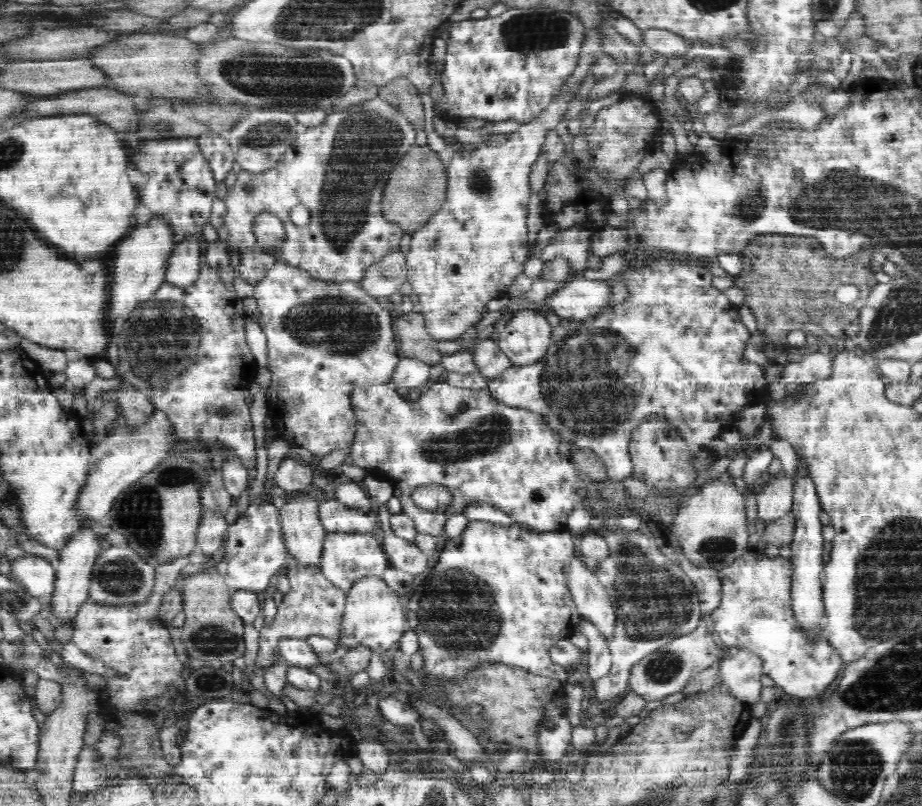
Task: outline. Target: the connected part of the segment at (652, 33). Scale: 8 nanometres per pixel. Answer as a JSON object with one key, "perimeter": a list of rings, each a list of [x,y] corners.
{"perimeter":[[[650,28],[642,31],[642,36],[646,47],[667,58],[685,56],[692,45],[682,36],[666,29]]]}

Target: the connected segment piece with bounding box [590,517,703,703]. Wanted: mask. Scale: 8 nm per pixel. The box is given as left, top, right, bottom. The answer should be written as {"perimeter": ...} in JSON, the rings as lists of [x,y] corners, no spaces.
{"perimeter":[[[611,517],[610,520],[614,532],[605,538],[610,555],[598,564],[596,576],[616,608],[618,622],[608,641],[613,663],[610,673],[591,682],[592,700],[597,703],[622,697],[628,691],[633,667],[677,636],[692,632],[701,624],[703,615],[697,588],[689,575],[656,550],[654,540],[646,534],[639,531],[623,533]]]}

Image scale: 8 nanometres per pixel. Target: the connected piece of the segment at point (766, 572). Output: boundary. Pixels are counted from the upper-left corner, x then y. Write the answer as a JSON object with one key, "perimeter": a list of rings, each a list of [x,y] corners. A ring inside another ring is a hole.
{"perimeter":[[[747,553],[739,557],[737,561],[718,572],[718,579],[723,584],[723,598],[721,606],[713,610],[710,617],[713,630],[720,636],[725,649],[736,646],[738,650],[754,651],[759,658],[762,658],[763,674],[774,680],[774,687],[780,687],[786,694],[794,694],[795,697],[819,700],[830,693],[830,690],[834,690],[834,686],[838,686],[838,679],[842,678],[843,674],[843,661],[831,648],[823,632],[815,644],[815,641],[803,633],[796,624],[791,602],[791,566],[789,560],[780,555],[768,558]]]}

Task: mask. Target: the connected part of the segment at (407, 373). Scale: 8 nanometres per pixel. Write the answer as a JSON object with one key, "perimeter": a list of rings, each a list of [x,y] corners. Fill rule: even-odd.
{"perimeter":[[[401,357],[390,380],[407,394],[415,394],[418,388],[430,380],[432,366],[417,358]]]}

